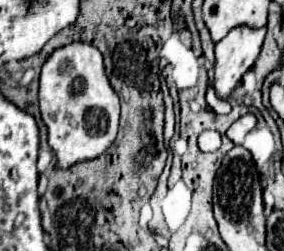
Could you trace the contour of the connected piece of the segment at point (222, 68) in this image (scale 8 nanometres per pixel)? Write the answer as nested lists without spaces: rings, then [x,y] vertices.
[[[235,26],[221,42],[215,44],[215,82],[213,88],[219,98],[229,98],[231,90],[241,82],[243,74],[257,60],[267,28]]]

